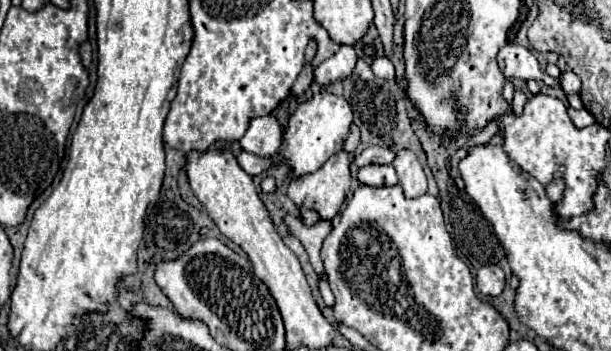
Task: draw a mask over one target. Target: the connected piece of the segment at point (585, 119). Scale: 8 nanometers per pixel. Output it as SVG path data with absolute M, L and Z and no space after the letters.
M567 107L567 111L573 111L573 113L569 113L569 115L571 115L571 119L575 121L577 127L587 127L587 125L593 125L593 123L595 123L593 115L591 115L587 109L573 109L573 107Z

